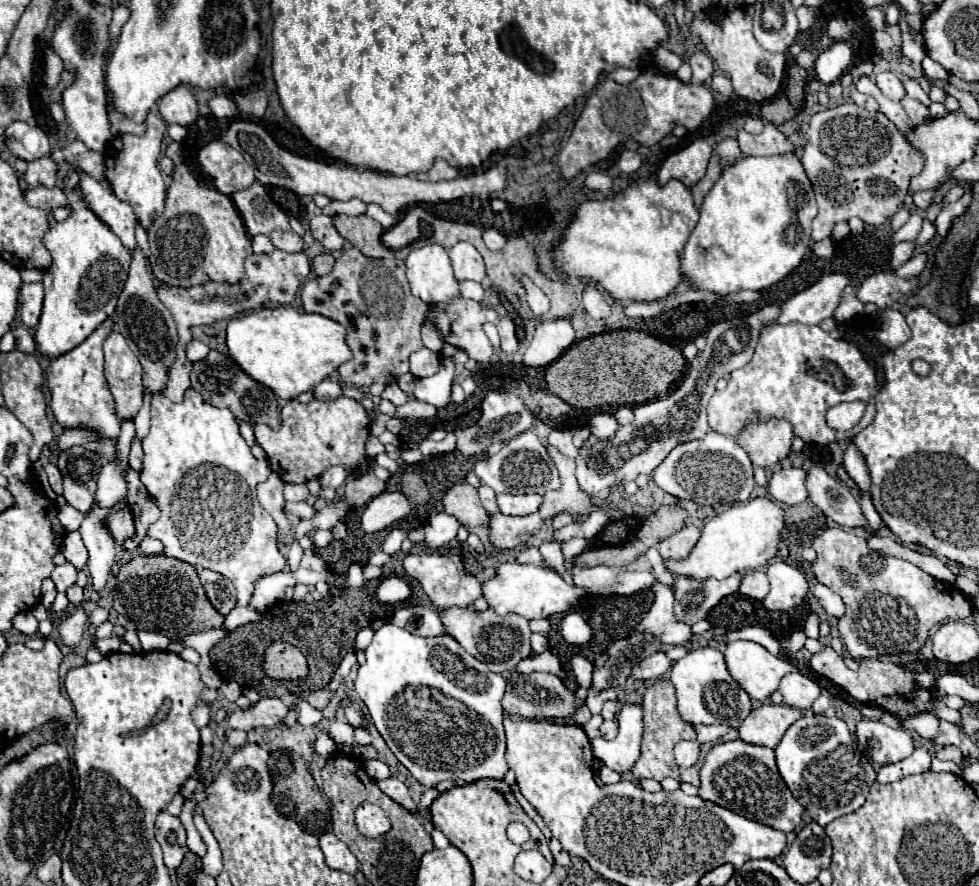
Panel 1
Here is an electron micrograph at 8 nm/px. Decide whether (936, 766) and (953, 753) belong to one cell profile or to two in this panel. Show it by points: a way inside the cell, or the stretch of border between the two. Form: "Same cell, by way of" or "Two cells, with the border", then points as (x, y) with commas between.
Two cells, with the border (934, 756), (940, 760), (952, 761), (960, 765)

